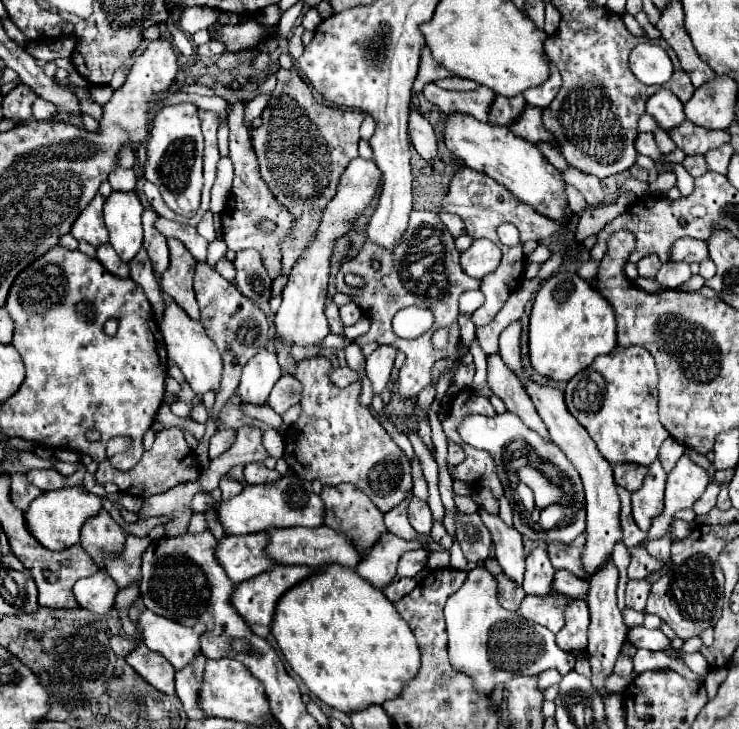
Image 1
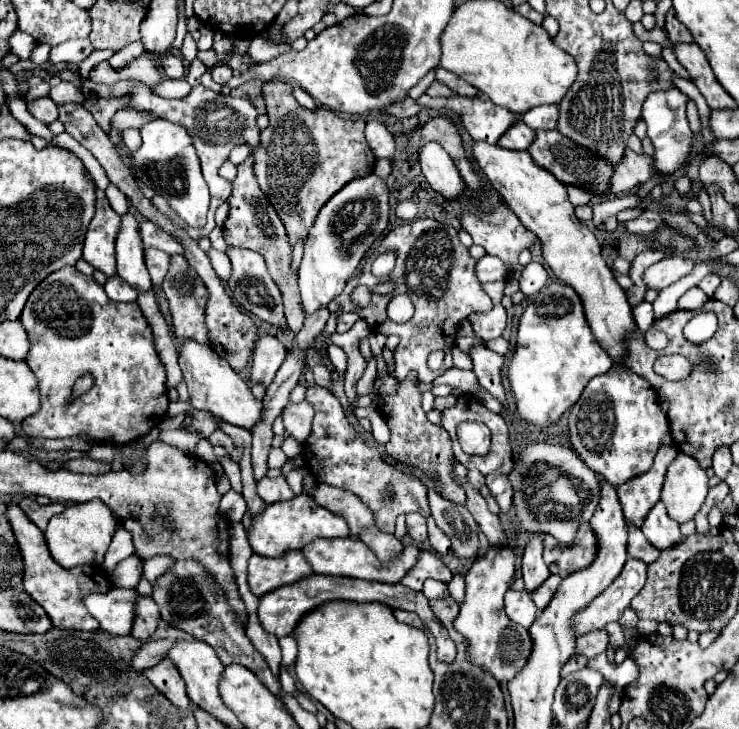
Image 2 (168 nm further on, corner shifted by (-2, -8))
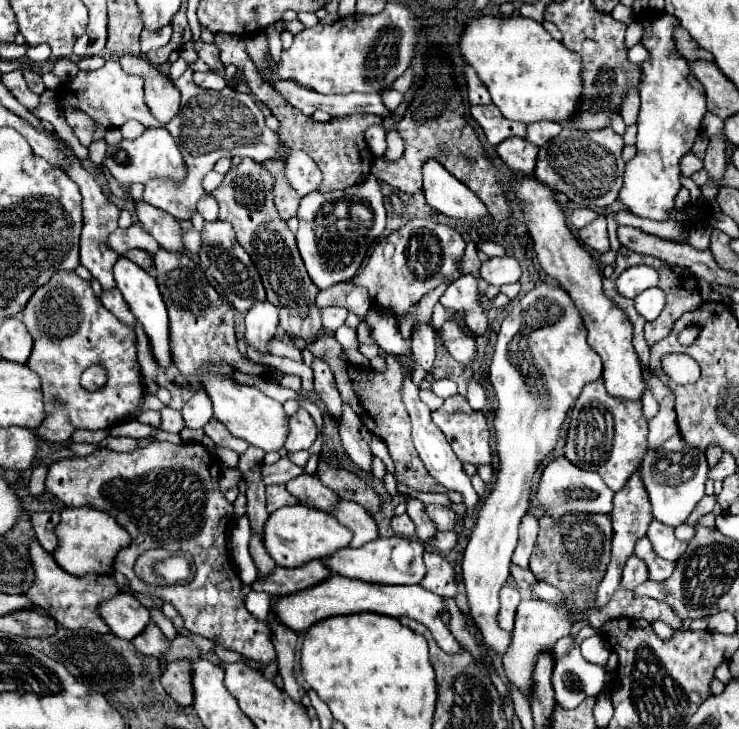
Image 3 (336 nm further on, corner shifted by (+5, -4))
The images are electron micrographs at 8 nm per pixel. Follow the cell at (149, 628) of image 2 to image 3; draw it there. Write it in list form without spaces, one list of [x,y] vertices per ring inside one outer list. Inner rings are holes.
[[[151,623],[141,635],[137,635],[133,639],[133,645],[141,653],[151,655],[155,659],[161,659],[161,651],[165,651],[165,643],[167,643],[167,639],[165,639],[165,635],[161,633],[161,629],[155,623]]]

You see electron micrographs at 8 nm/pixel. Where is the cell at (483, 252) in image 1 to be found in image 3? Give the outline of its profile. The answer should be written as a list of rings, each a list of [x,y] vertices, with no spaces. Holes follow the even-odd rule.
[[[503,255],[503,257],[491,257],[481,267],[481,277],[491,285],[505,285],[505,283],[517,283],[521,277],[521,267],[515,257]]]

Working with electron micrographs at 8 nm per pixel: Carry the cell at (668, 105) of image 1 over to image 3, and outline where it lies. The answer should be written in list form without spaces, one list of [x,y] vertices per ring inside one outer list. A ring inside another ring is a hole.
[[[645,11],[645,13],[637,15],[637,21],[643,25],[641,43],[649,51],[649,59],[641,63],[641,83],[639,83],[641,109],[639,109],[639,117],[637,117],[639,133],[637,133],[637,143],[635,143],[637,155],[627,163],[627,169],[623,175],[623,187],[619,191],[619,203],[637,217],[645,217],[645,219],[653,219],[653,221],[669,221],[671,219],[671,221],[677,221],[683,225],[697,225],[711,216],[708,215],[711,213],[710,204],[706,202],[706,209],[703,205],[699,207],[695,203],[687,203],[683,209],[675,209],[675,197],[681,189],[679,159],[691,151],[695,139],[701,135],[701,121],[707,113],[705,89],[701,85],[693,87],[687,81],[687,75],[689,75],[687,65],[685,65],[687,59],[677,51],[675,39],[673,39],[677,19],[673,19],[669,13],[663,13],[663,11]]]

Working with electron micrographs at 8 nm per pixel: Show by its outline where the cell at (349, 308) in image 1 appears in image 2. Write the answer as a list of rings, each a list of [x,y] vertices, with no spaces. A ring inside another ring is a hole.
[[[350,311],[350,313],[342,313],[340,317],[338,317],[338,333],[344,333],[344,331],[348,331],[354,323],[358,321],[358,315],[354,313],[354,311]]]

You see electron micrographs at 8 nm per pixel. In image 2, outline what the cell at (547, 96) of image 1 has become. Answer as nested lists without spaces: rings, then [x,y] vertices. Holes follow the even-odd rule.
[[[540,105],[532,107],[532,111],[526,111],[522,115],[524,123],[532,129],[556,129],[558,121],[558,105]]]

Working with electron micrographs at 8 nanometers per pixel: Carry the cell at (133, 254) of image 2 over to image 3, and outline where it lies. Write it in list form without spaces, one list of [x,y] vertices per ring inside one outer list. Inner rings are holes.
[[[119,257],[119,261],[115,263],[113,271],[115,271],[117,289],[123,293],[125,303],[129,305],[131,313],[143,325],[143,331],[149,337],[153,359],[157,361],[157,365],[161,369],[167,369],[173,363],[173,357],[171,357],[171,351],[169,351],[169,317],[167,317],[167,307],[163,303],[163,297],[159,293],[159,287],[155,283],[155,279],[145,269],[137,267],[135,263],[131,263],[129,259],[123,259],[123,257]]]

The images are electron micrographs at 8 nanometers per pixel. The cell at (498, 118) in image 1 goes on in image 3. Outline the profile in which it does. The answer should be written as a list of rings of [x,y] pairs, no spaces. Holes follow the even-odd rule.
[[[507,139],[505,143],[497,145],[497,153],[509,165],[509,169],[527,177],[535,175],[537,151],[539,149],[533,143],[527,143],[527,139]]]

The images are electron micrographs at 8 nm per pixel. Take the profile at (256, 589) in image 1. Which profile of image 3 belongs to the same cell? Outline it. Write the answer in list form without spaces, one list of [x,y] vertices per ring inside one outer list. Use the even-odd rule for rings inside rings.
[[[333,575],[327,581],[319,583],[317,587],[309,587],[295,595],[279,597],[279,601],[273,605],[273,611],[275,611],[277,619],[283,625],[291,627],[293,631],[307,631],[311,625],[315,625],[327,617],[349,615],[349,613],[379,613],[379,615],[387,615],[393,619],[411,617],[431,631],[431,635],[435,637],[435,641],[439,643],[439,647],[445,653],[453,655],[453,653],[465,649],[451,635],[447,623],[443,619],[439,619],[443,613],[447,613],[445,599],[439,595],[433,595],[431,591],[425,591],[421,585],[377,585],[377,583],[365,583],[359,579],[347,579],[341,575]]]

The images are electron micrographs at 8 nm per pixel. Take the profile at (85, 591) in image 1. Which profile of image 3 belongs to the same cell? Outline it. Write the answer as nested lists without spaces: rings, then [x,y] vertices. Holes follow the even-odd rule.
[[[131,593],[115,595],[111,601],[101,603],[99,611],[105,623],[111,627],[111,633],[125,641],[135,639],[137,633],[145,631],[145,627],[151,623],[151,613]]]

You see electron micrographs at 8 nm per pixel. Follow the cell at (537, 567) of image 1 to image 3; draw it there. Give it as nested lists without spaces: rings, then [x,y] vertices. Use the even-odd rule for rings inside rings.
[[[525,513],[523,519],[521,519],[521,525],[519,525],[519,543],[517,543],[517,549],[513,553],[513,563],[527,569],[529,567],[529,557],[531,557],[531,551],[533,551],[533,545],[535,545],[535,539],[537,539],[537,517],[535,513]]]

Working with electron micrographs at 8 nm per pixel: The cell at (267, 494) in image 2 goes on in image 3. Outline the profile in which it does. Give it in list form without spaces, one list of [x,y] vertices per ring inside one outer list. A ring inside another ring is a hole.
[[[269,485],[267,487],[267,511],[273,513],[285,505],[297,505],[299,501],[289,495],[289,491],[285,489],[285,485]]]

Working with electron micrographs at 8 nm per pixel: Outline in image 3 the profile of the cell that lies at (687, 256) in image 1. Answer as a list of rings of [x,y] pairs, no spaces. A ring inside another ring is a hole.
[[[635,265],[625,269],[617,281],[615,281],[615,289],[619,295],[635,299],[639,293],[643,293],[649,287],[655,287],[659,281],[659,275],[653,267],[647,265]]]

